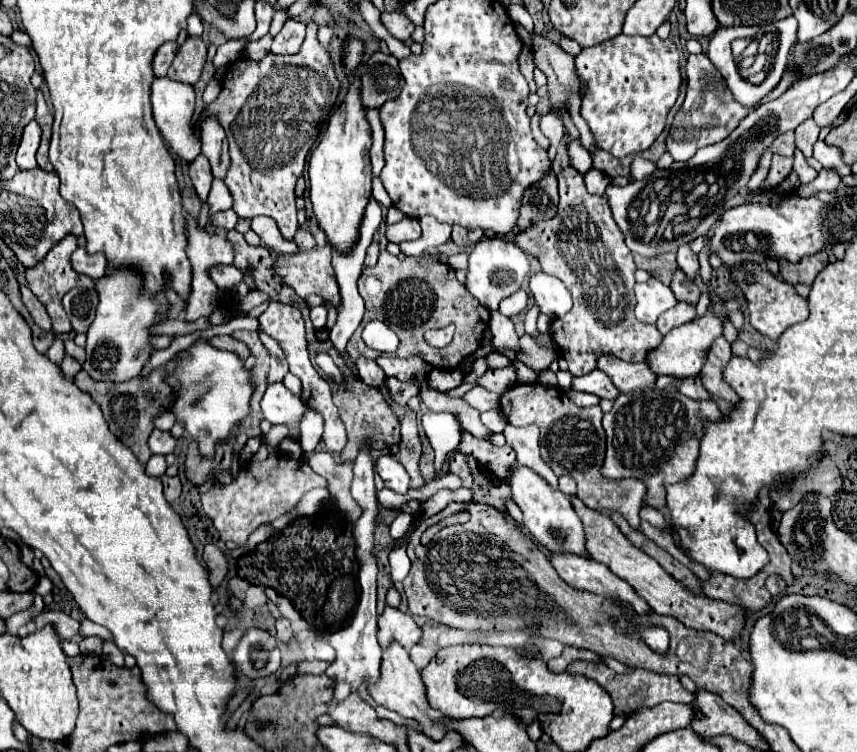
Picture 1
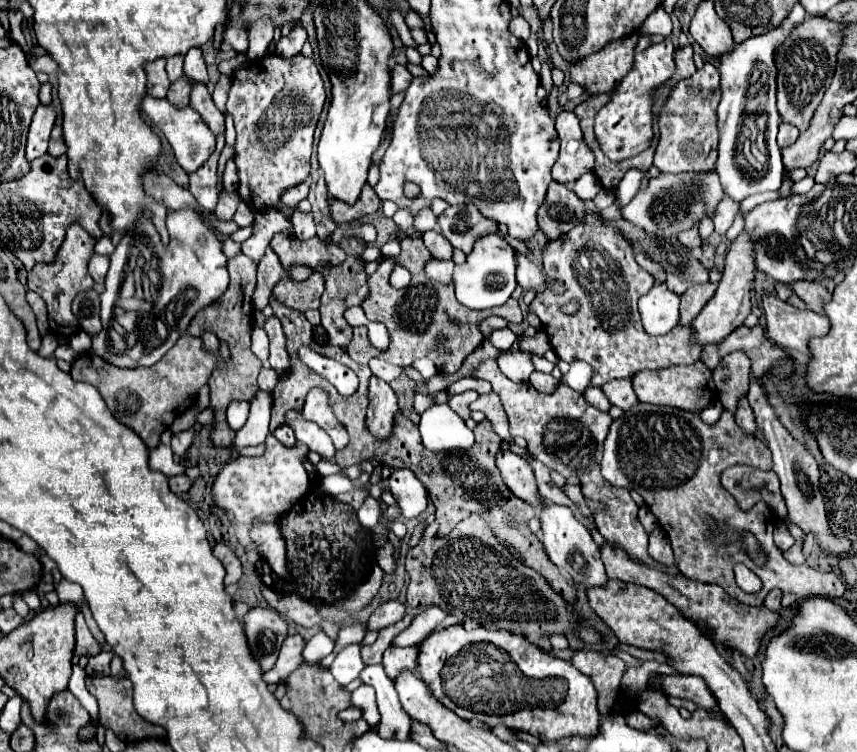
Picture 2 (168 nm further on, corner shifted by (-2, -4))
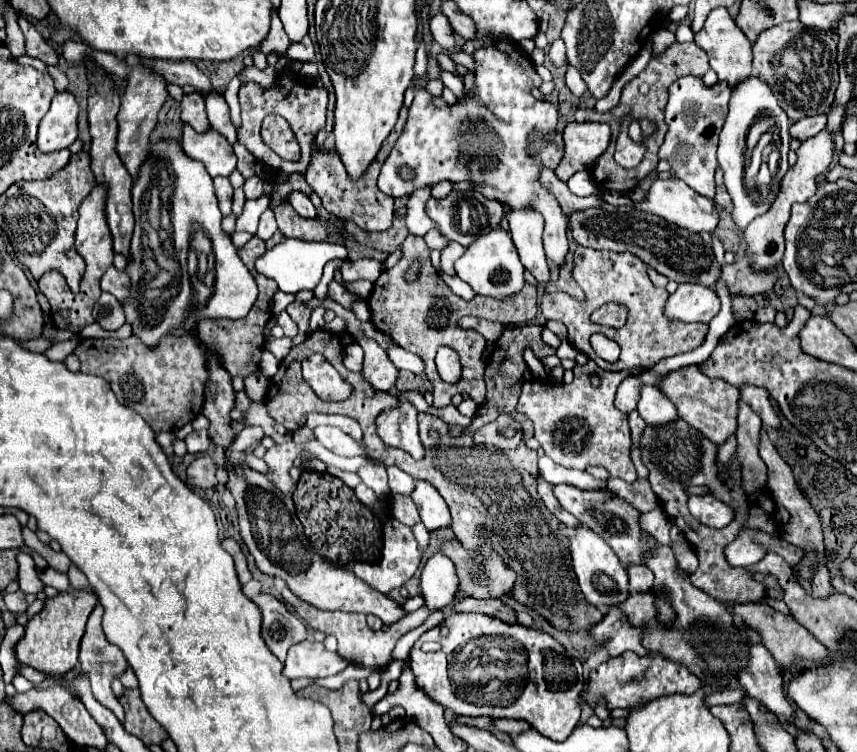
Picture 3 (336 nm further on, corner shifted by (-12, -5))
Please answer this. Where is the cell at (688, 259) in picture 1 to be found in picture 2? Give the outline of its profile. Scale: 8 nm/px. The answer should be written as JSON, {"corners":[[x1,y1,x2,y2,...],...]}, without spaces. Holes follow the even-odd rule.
{"corners":[[690,229,690,231,684,231,678,235,678,241,686,247,698,247,702,241,700,241,700,235,698,235,698,229]]}

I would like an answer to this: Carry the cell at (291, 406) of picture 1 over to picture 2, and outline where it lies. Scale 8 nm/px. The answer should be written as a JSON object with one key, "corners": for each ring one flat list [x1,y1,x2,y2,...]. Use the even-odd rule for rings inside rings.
{"corners":[[286,411,286,425,294,429,294,435,298,441,308,445,310,451,320,453,322,457,334,457,336,449,332,445,332,439,312,421,306,421,302,417,302,411]]}

